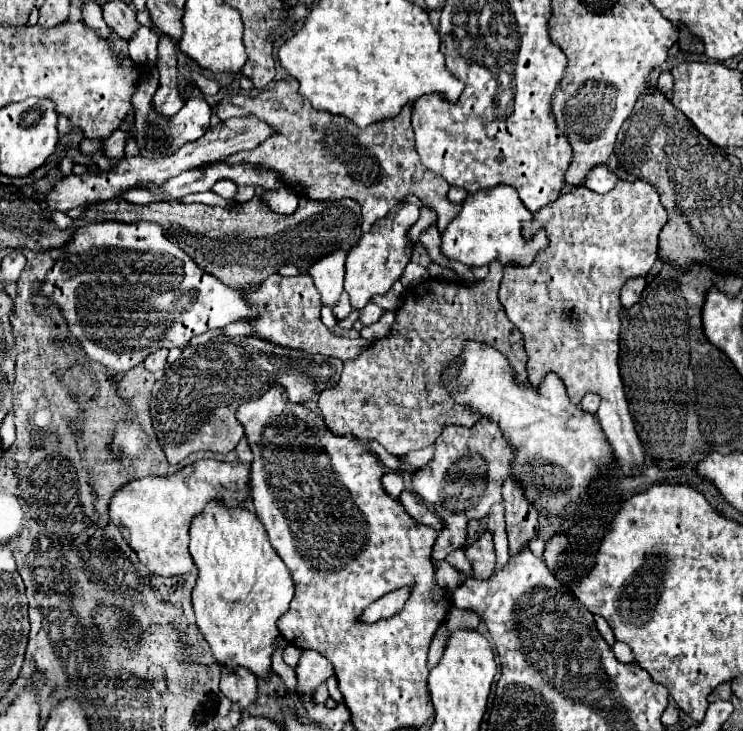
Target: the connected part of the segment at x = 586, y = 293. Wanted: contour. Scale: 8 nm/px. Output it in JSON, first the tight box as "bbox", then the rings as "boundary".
{"bbox":[499,181,667,477],"boundary":[[[617,181],[615,189],[605,195],[599,195],[583,185],[575,187],[573,191],[561,195],[555,203],[537,211],[535,221],[525,225],[525,233],[535,233],[543,225],[549,237],[549,247],[539,253],[529,267],[507,267],[499,289],[499,301],[505,307],[507,317],[523,333],[531,387],[537,389],[541,379],[555,371],[565,383],[571,403],[581,403],[585,393],[599,393],[603,399],[597,419],[627,477],[643,475],[647,463],[619,377],[619,291],[627,279],[649,275],[653,263],[657,261],[657,239],[665,223],[667,211],[663,209],[657,191],[647,181]]]}

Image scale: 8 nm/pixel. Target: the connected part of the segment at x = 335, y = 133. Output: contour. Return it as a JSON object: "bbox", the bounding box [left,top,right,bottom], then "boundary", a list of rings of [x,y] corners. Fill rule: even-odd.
{"bbox":[217,77,461,233],"boundary":[[[287,77],[277,81],[273,91],[265,91],[257,97],[225,95],[217,101],[217,117],[247,117],[255,115],[267,123],[273,123],[279,133],[271,135],[253,151],[237,153],[227,159],[229,165],[249,161],[263,165],[281,175],[287,187],[295,189],[299,197],[327,201],[327,199],[353,199],[363,209],[363,233],[367,233],[375,221],[383,219],[395,205],[407,195],[417,195],[425,205],[433,207],[441,219],[441,231],[459,215],[461,205],[447,199],[449,185],[437,173],[423,169],[419,161],[413,127],[411,107],[405,107],[397,117],[381,123],[373,123],[365,129],[347,127],[347,119],[317,111],[311,103],[297,93],[297,81]]]}

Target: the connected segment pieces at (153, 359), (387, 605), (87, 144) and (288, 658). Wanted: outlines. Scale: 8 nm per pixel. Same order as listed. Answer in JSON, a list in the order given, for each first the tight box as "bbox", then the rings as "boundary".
[{"bbox":[145,349,167,373],"boundary":[[[157,349],[155,353],[151,353],[147,359],[145,359],[145,367],[151,371],[151,373],[157,373],[165,367],[167,363],[167,349]]]},{"bbox":[363,589,409,623],"boundary":[[[397,589],[393,593],[387,593],[385,597],[381,597],[379,601],[371,603],[365,613],[363,613],[363,621],[365,623],[373,623],[373,621],[379,621],[379,619],[385,619],[385,617],[391,617],[395,613],[399,613],[405,605],[409,597],[409,589]]]},{"bbox":[78,138,103,156],"boundary":[[[84,138],[78,149],[86,156],[90,156],[95,152],[103,152],[103,141]]]},{"bbox":[283,645,301,669],"boundary":[[[287,645],[287,649],[283,651],[283,661],[295,669],[295,665],[299,663],[299,655],[301,655],[301,649],[295,647],[295,645]]]}]

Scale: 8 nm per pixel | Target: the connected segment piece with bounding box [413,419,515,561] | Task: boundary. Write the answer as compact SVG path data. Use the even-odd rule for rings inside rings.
M481 419L469 429L445 427L433 447L435 457L413 475L413 491L445 523L447 531L439 531L439 539L433 547L433 559L445 561L451 551L465 549L467 521L487 517L491 505L501 503L501 485L511 473L515 447L505 441L499 425L491 419Z

